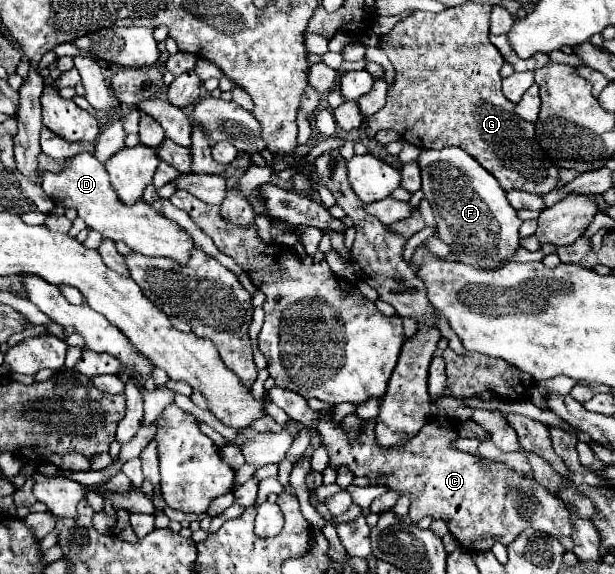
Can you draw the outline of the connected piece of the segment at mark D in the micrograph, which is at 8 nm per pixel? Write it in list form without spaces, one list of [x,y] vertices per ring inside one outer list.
[[[80,153],[68,159],[66,169],[58,175],[46,173],[46,177],[42,179],[42,189],[46,189],[46,193],[54,197],[56,205],[64,205],[66,209],[74,207],[88,229],[102,233],[106,239],[124,241],[132,251],[140,255],[174,259],[178,265],[186,265],[190,259],[194,247],[192,237],[176,221],[166,219],[144,201],[138,201],[134,205],[124,205],[122,201],[118,201],[118,195],[108,181],[104,165],[90,153]]]

